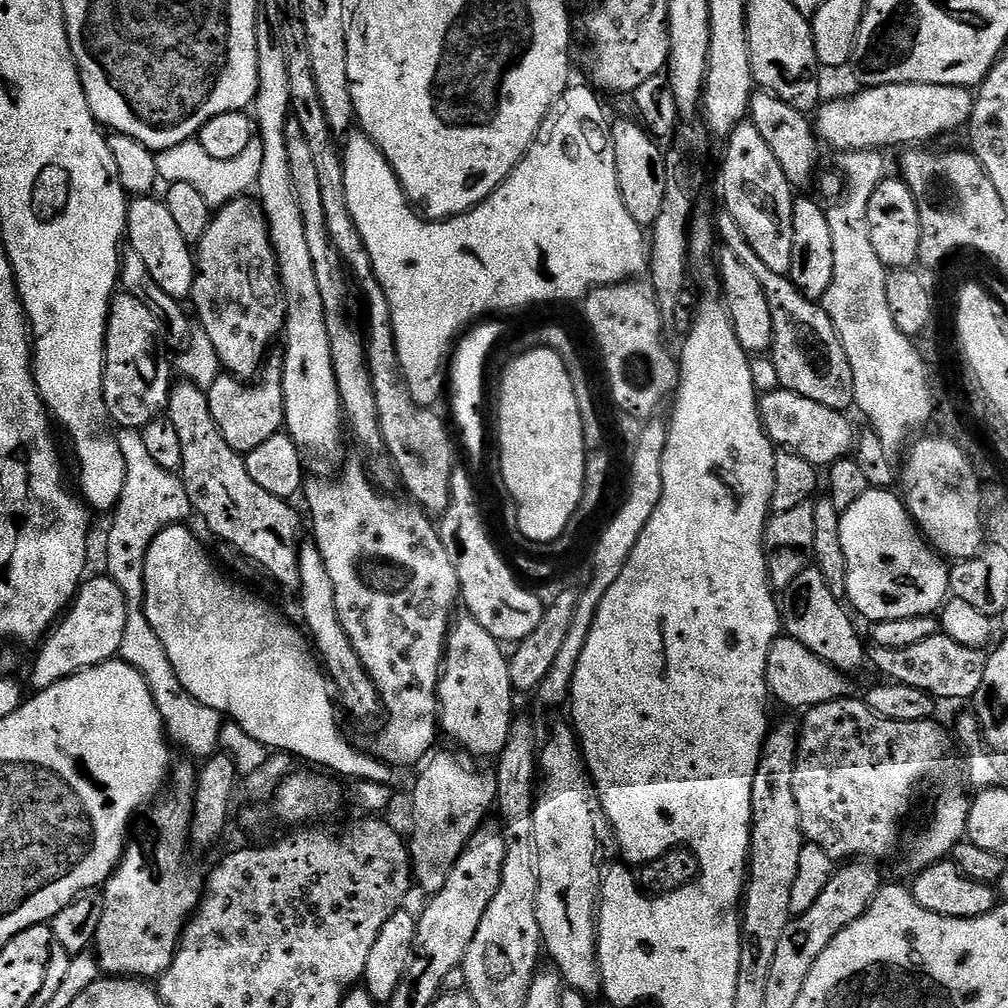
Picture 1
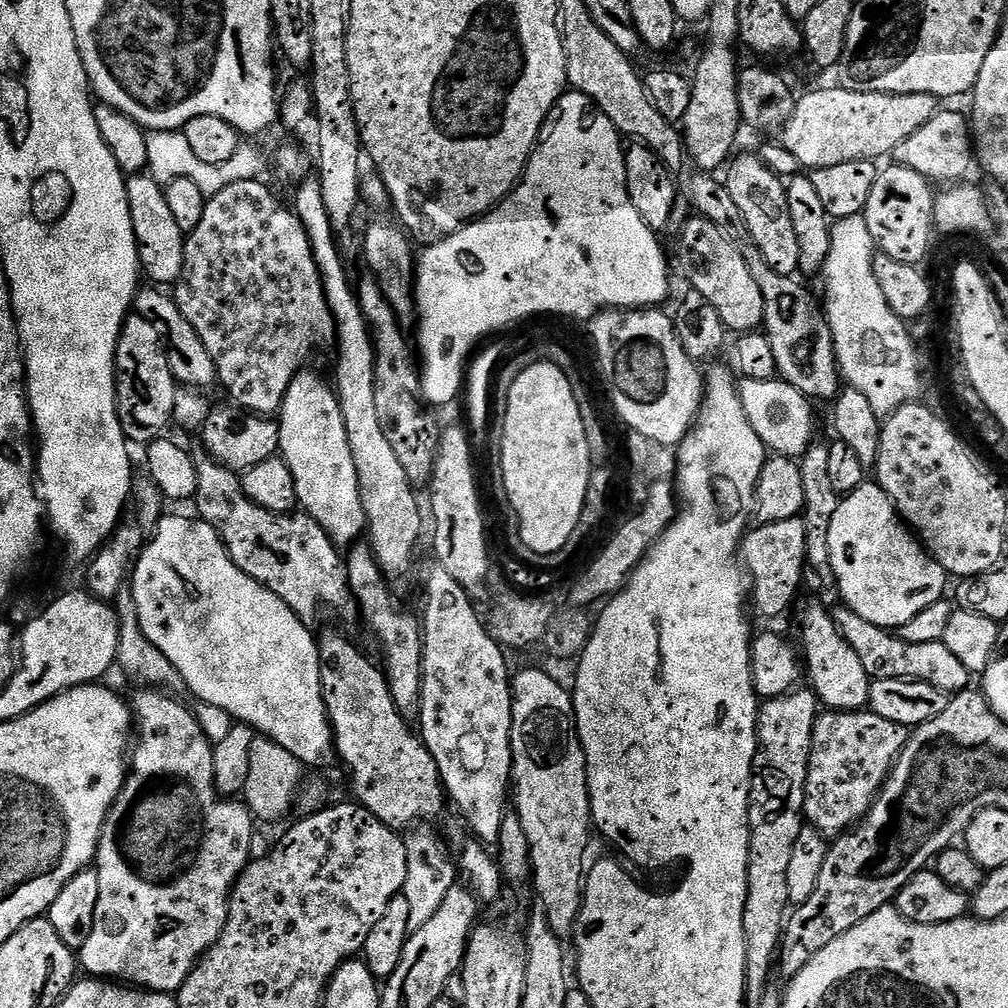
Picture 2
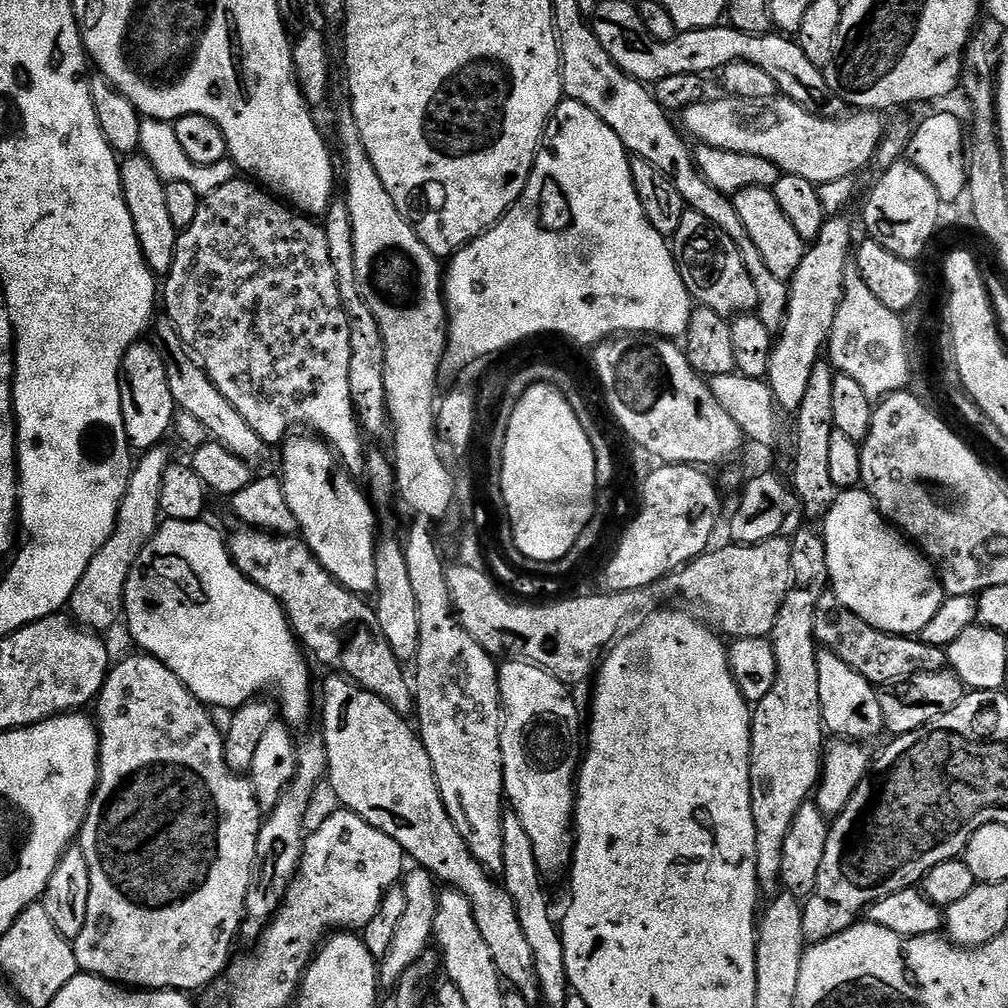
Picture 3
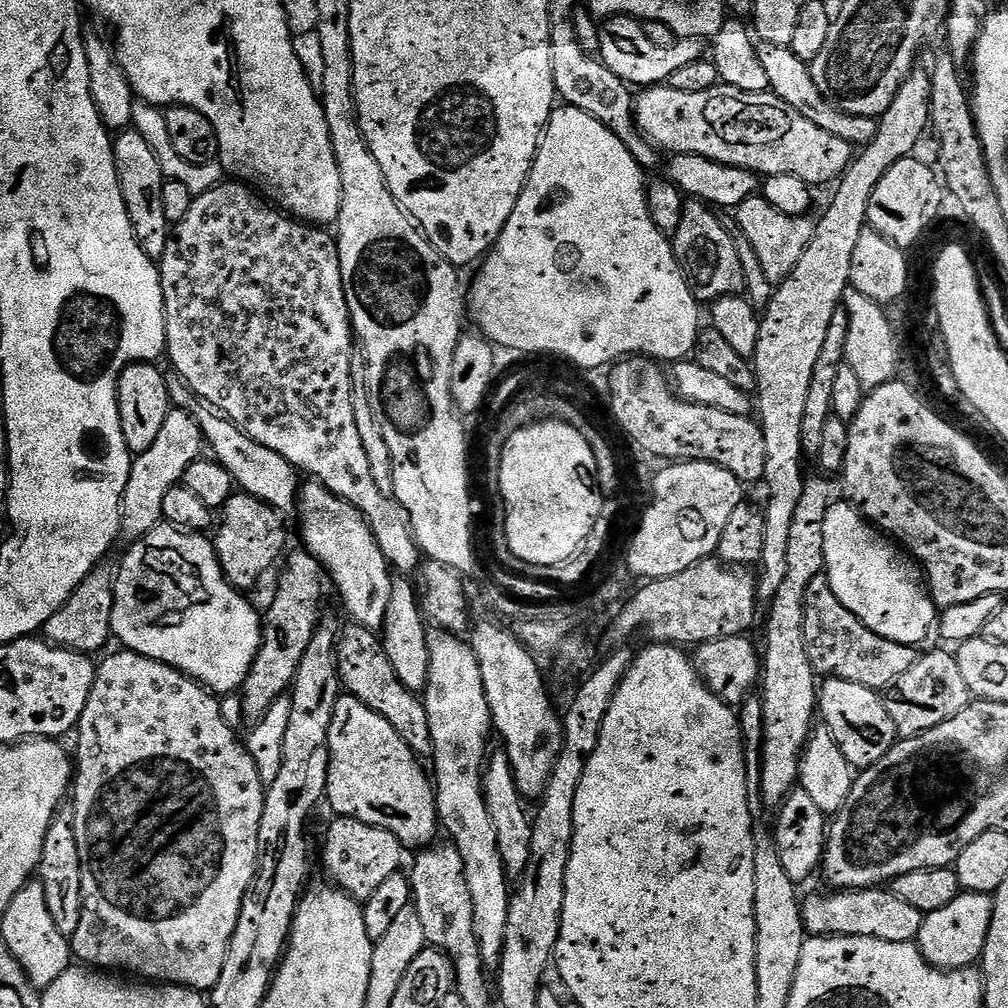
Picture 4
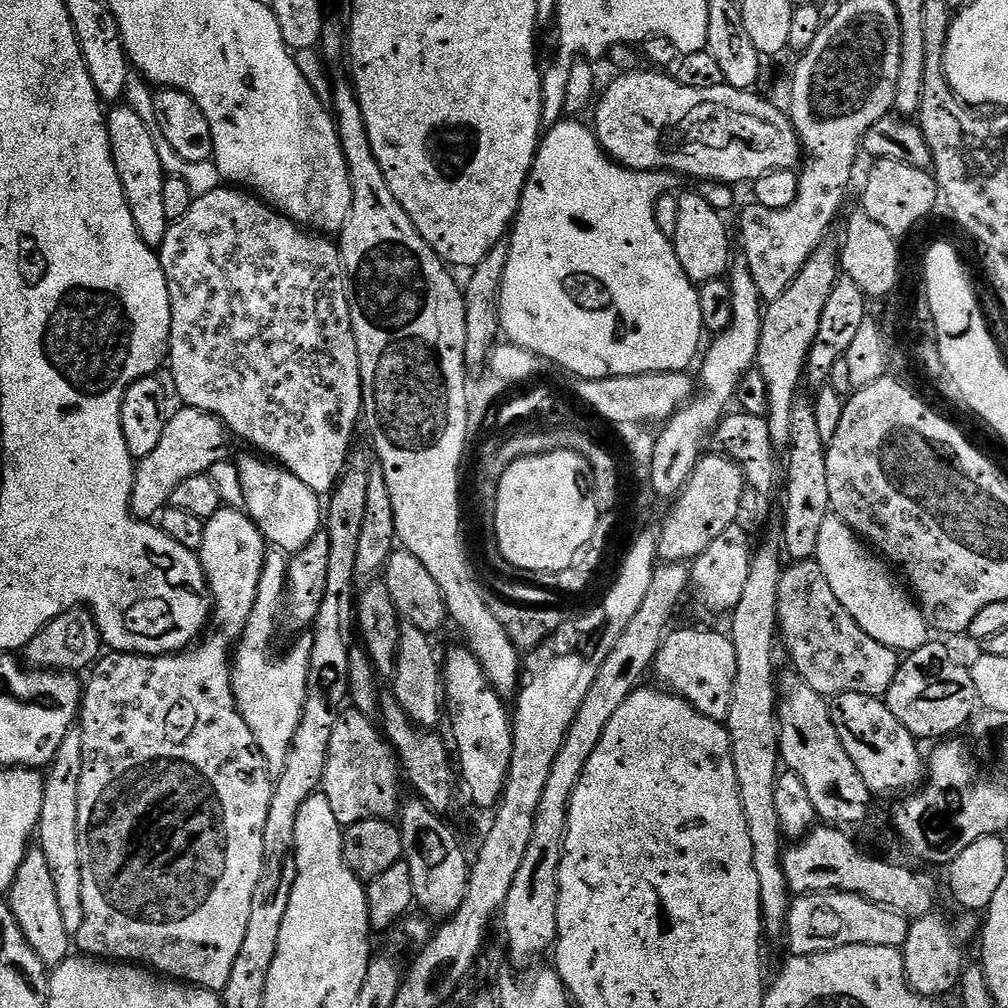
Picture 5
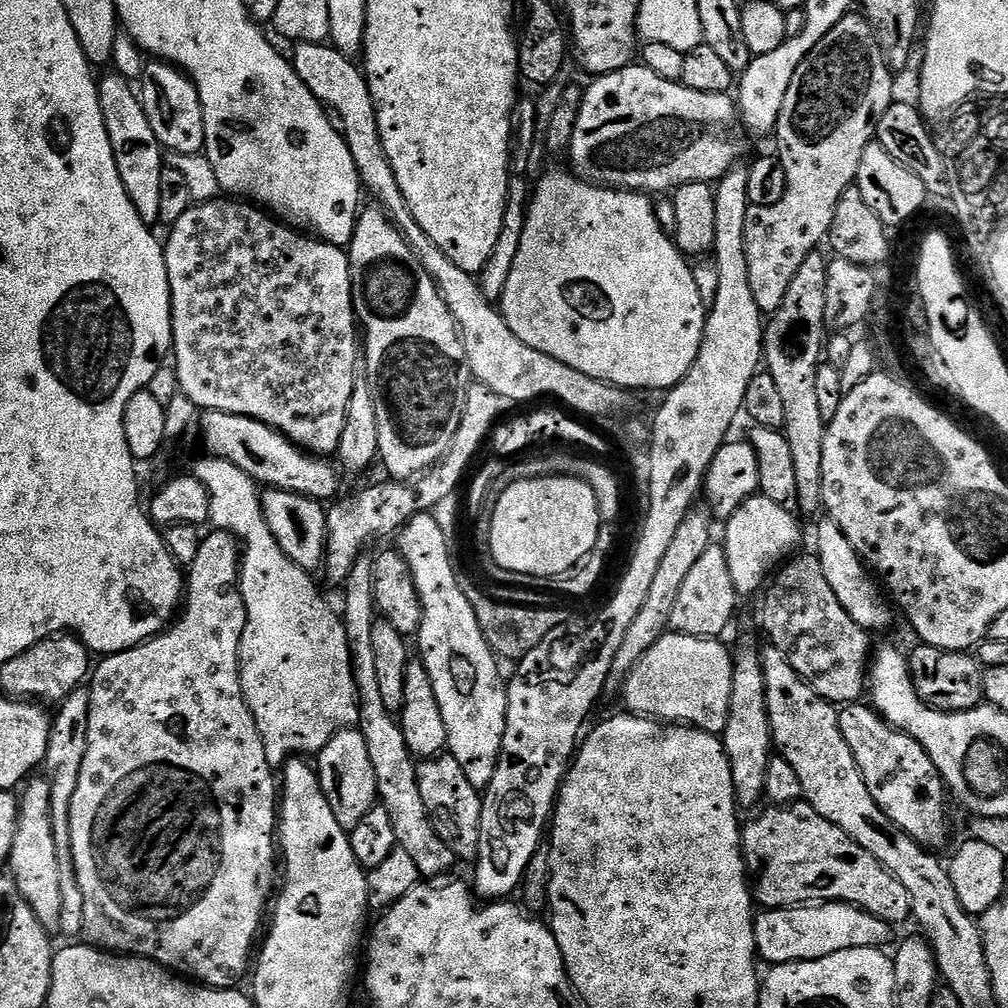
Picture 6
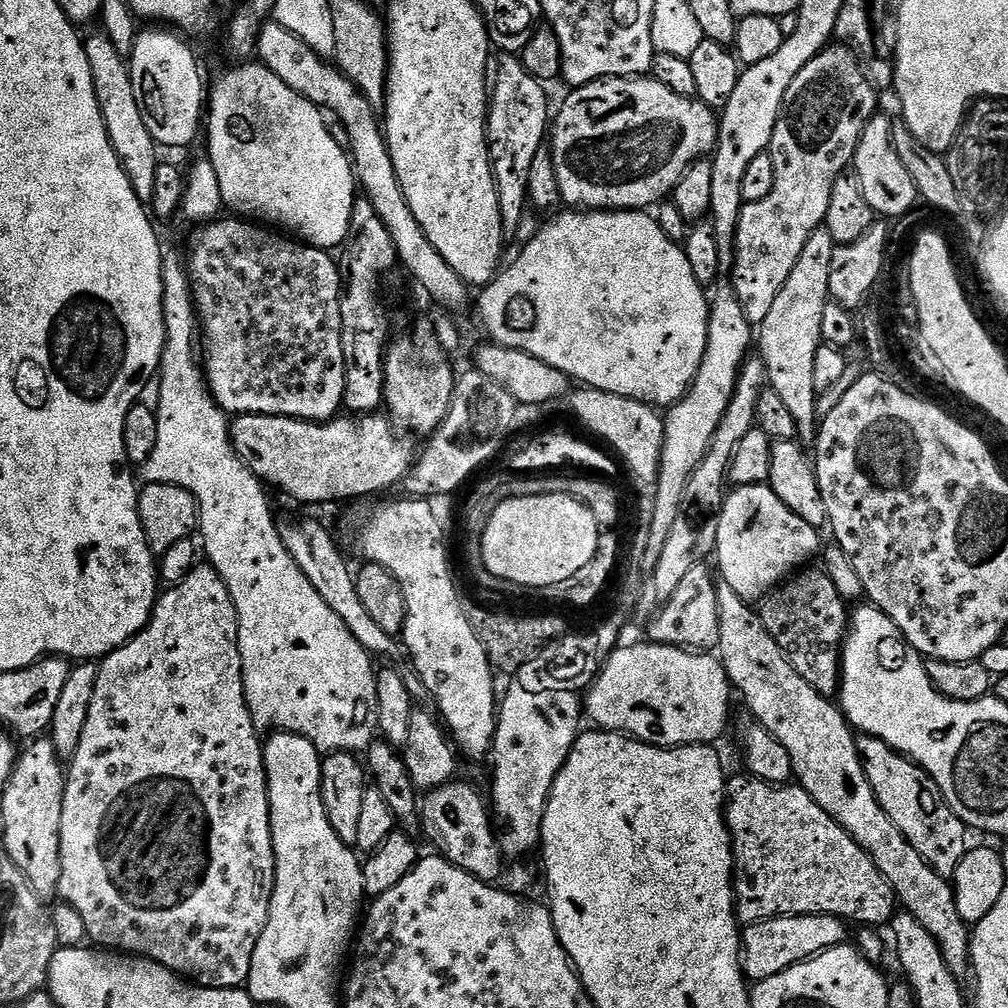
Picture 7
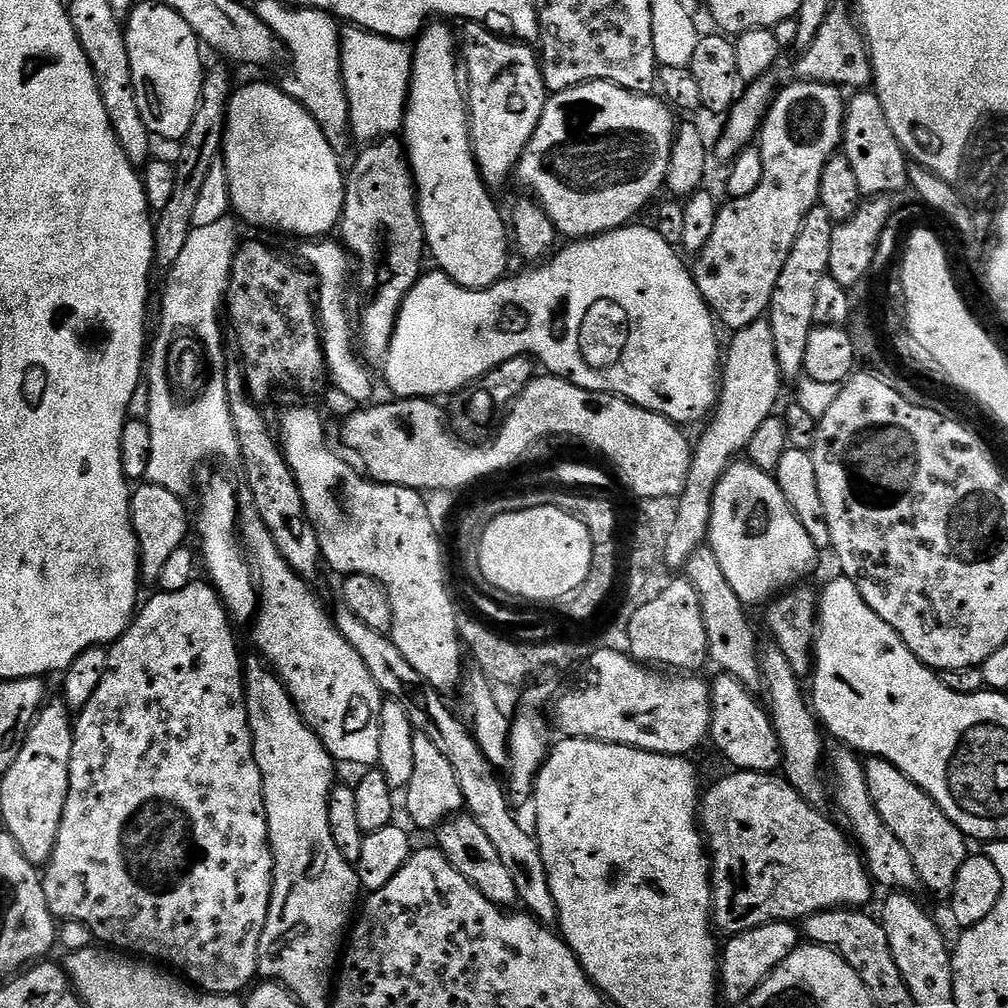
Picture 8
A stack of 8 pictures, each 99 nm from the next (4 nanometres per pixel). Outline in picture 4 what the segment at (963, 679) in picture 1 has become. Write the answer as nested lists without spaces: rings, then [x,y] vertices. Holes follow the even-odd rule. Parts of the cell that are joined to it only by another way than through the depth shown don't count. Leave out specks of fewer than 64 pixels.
[[[824,574],[814,578],[808,587],[804,625],[810,662],[816,673],[824,678],[837,676],[846,682],[858,682],[858,686],[888,690],[902,674],[914,666],[918,657],[913,645],[890,642],[890,638],[874,634],[874,630],[870,630],[854,613],[846,610],[846,606],[838,602]]]

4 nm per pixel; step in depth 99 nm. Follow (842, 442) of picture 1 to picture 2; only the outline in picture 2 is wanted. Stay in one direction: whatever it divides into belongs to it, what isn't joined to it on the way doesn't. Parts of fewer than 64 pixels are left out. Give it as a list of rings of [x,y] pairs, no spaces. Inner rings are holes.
[[[779,378],[766,382],[741,379],[738,387],[742,410],[746,410],[746,418],[750,426],[754,426],[754,434],[762,438],[765,449],[777,456],[803,458],[806,450],[817,439],[813,401]]]

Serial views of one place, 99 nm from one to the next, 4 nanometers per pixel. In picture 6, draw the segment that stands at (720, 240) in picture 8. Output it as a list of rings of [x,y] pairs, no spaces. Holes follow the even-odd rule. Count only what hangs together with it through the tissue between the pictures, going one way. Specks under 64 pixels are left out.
[[[849,14],[842,18],[842,22],[838,22],[838,26],[834,26],[834,30],[830,30],[830,34],[826,34],[822,42],[818,42],[818,46],[814,46],[814,50],[804,59],[802,66],[798,66],[794,82],[790,82],[790,90],[786,90],[786,102],[782,102],[782,114],[778,118],[774,133],[774,139],[777,140],[775,151],[782,162],[782,170],[786,170],[786,194],[782,194],[782,202],[769,208],[749,207],[746,214],[746,266],[750,266],[750,290],[754,290],[754,302],[758,302],[761,313],[771,314],[778,310],[778,306],[782,306],[782,298],[786,298],[786,290],[790,290],[790,281],[794,279],[794,274],[798,274],[798,266],[802,266],[802,261],[827,241],[828,231],[834,222],[838,198],[842,198],[844,191],[855,185],[858,166],[862,162],[862,150],[866,150],[866,146],[873,143],[876,122],[882,118],[882,114],[886,114],[886,110],[894,102],[892,80],[894,74],[888,69],[879,43],[874,42],[870,22],[860,14]]]

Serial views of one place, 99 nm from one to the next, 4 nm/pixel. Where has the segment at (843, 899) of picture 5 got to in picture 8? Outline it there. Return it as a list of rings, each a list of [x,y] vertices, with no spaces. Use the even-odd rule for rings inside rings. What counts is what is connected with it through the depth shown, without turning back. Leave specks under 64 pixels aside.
[[[773,922],[745,932],[737,932],[729,940],[732,941],[725,948],[723,945],[722,955],[719,957],[718,988],[727,1003],[729,1000],[730,1003],[740,1006],[748,999],[750,993],[797,948],[802,936],[795,923]]]

